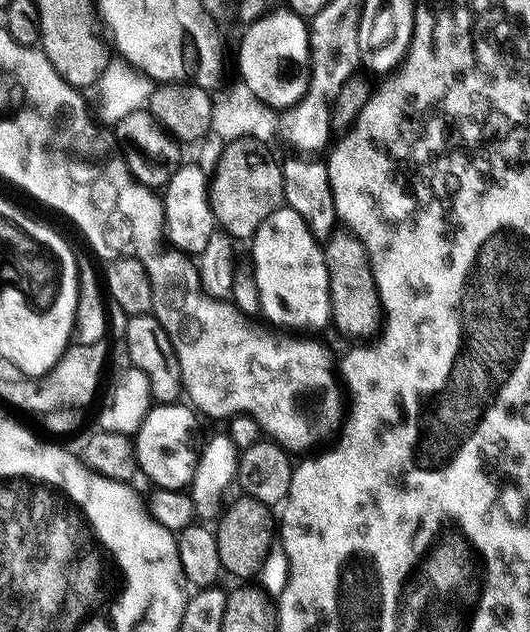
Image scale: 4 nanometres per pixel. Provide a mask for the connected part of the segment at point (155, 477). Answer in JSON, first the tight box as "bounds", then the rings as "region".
{"bounds":[135,403,199,490],"region":[[[174,403],[172,405],[154,404],[150,408],[147,419],[137,429],[135,444],[137,447],[137,467],[152,484],[159,489],[184,490],[192,486],[193,476],[199,454],[197,443],[198,414],[188,404]]]}

